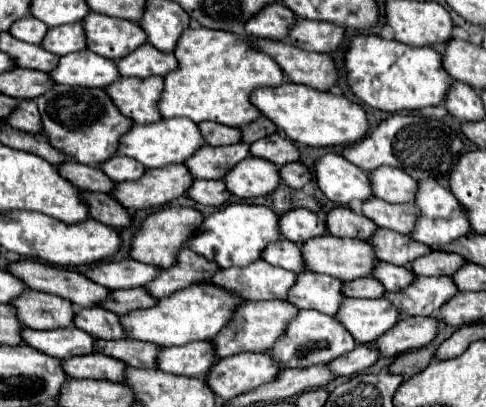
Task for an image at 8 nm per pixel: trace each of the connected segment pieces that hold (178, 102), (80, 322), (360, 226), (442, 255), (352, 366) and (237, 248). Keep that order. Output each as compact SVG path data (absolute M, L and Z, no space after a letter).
M211 28L185 32L173 52L179 60L179 68L165 76L165 92L159 102L163 118L185 116L197 124L213 120L235 128L259 120L263 114L251 104L251 94L263 86L281 86L287 82L287 76L271 56L253 44L253 40L251 36Z
M85 308L75 314L75 326L101 340L121 340L127 332L121 324L121 316L105 308Z
M339 206L327 214L327 230L339 238L371 238L375 236L375 222L363 214L355 214L347 206Z
M431 252L411 264L415 276L453 276L467 260L453 252Z
M359 344L353 352L343 354L339 358L335 358L329 368L337 374L337 376L353 376L353 374L361 374L365 372L369 366L373 366L377 360L381 358L381 352L371 346L371 344Z
M229 204L203 220L199 230L191 236L189 248L207 260L215 260L221 268L231 268L253 264L269 244L279 240L283 240L279 216L271 208L257 204Z

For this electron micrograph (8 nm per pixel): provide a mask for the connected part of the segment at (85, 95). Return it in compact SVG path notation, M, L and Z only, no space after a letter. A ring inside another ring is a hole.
M55 86L53 92L45 92L35 100L43 120L43 132L49 142L65 152L71 160L75 158L87 166L99 166L119 150L119 138L133 128L133 120L123 116L111 96L103 88L83 86Z

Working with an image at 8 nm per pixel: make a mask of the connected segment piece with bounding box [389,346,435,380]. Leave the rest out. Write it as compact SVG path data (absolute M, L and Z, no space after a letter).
M425 346L421 350L411 350L405 354L399 354L393 364L389 366L391 374L401 374L405 380L419 374L421 370L427 368L427 364L433 360L435 346Z

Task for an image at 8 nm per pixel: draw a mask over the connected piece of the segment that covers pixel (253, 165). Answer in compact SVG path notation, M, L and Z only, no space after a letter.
M245 158L223 178L227 190L237 198L257 198L275 192L281 184L279 168L263 158Z

